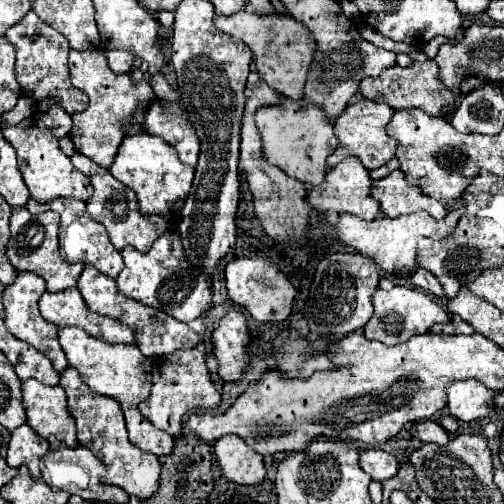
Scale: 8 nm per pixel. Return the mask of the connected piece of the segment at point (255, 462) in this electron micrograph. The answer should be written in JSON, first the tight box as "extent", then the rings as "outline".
{"extent":[215,435,265,485],"outline":[[[225,435],[215,445],[217,463],[229,481],[239,485],[257,485],[265,477],[263,457],[255,453],[241,437]]]}

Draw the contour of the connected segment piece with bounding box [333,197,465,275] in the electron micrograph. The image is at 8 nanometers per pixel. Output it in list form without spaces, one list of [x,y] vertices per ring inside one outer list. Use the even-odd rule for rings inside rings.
[[[457,199],[459,205],[447,213],[445,219],[435,221],[431,215],[419,211],[419,213],[411,213],[411,215],[399,215],[395,219],[391,217],[377,217],[373,221],[365,221],[361,217],[355,217],[351,213],[341,213],[337,223],[333,225],[335,231],[335,239],[345,243],[347,247],[355,249],[361,255],[371,257],[381,269],[385,269],[391,275],[397,275],[401,269],[405,269],[409,275],[419,267],[417,263],[417,241],[421,237],[447,237],[453,233],[459,217],[463,215],[465,209],[465,199]]]

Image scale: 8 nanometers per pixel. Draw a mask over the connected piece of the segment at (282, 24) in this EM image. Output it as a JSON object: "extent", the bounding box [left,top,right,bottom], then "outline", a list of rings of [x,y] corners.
{"extent":[213,7,315,99],"outline":[[[243,7],[239,13],[233,13],[231,17],[215,17],[213,19],[215,27],[221,29],[223,33],[241,39],[243,43],[249,45],[253,51],[253,59],[257,63],[257,73],[263,77],[263,81],[279,91],[285,97],[291,99],[303,99],[303,87],[307,81],[307,73],[313,61],[313,51],[315,51],[315,41],[311,37],[311,31],[295,21],[289,15],[257,15],[249,7]]]}

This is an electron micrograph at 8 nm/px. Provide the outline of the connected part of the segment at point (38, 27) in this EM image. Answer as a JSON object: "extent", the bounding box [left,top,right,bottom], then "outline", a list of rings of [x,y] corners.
{"extent":[5,11,89,115],"outline":[[[29,11],[5,35],[17,49],[15,73],[17,73],[17,81],[21,83],[23,91],[27,91],[33,99],[45,99],[45,97],[57,99],[69,115],[79,113],[87,107],[87,101],[89,101],[87,95],[75,89],[69,79],[69,65],[67,65],[67,55],[71,51],[69,41],[55,27],[41,23],[39,15],[35,11]]]}

